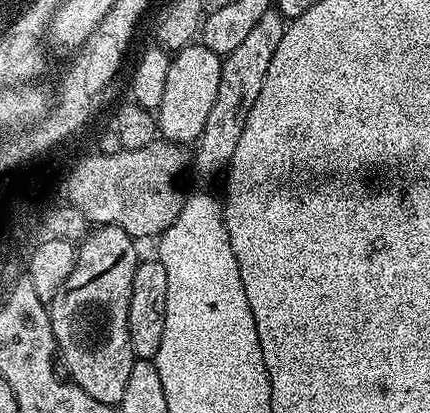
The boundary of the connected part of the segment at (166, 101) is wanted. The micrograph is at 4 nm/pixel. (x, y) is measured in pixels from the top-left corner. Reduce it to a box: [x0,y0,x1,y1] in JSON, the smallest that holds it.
[156,42,223,146]

